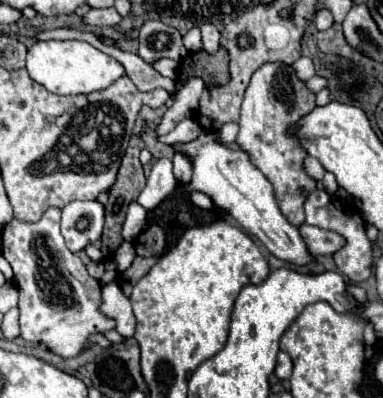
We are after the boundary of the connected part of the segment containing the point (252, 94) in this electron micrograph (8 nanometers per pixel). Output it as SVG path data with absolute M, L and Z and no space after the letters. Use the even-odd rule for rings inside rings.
M263 64L251 78L249 88L245 92L245 100L241 106L241 130L237 136L239 148L255 162L265 178L273 184L277 206L281 214L299 228L305 222L303 202L305 196L317 186L317 182L303 170L303 158L307 158L307 150L299 146L297 130L299 120L307 116L315 108L315 94L311 94L295 72L285 64Z

